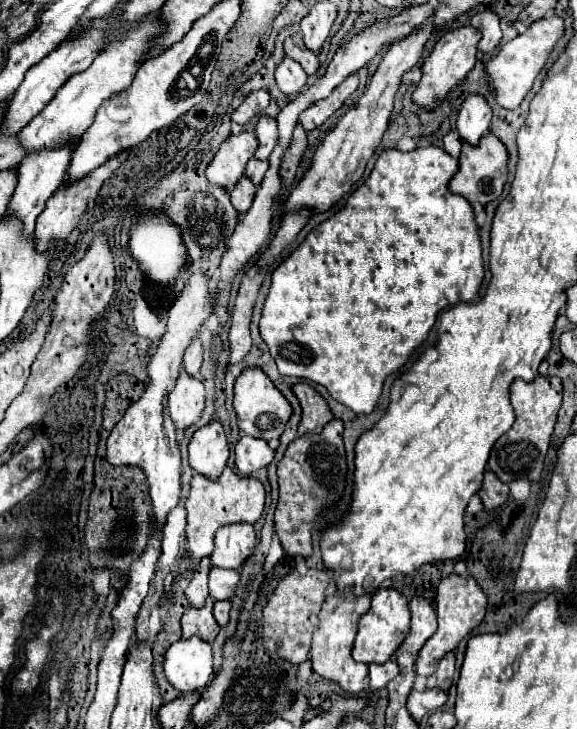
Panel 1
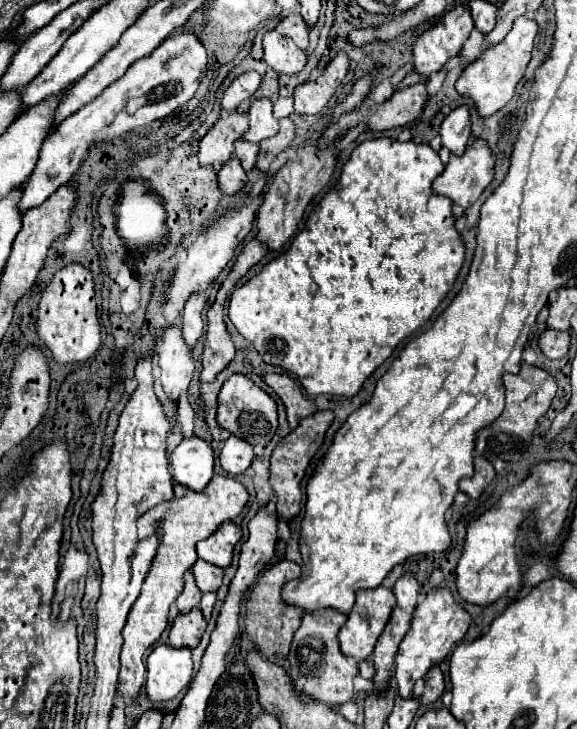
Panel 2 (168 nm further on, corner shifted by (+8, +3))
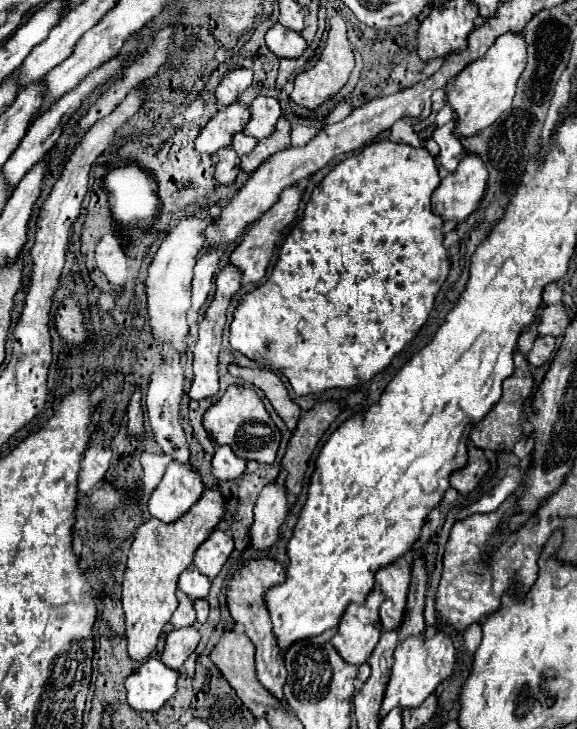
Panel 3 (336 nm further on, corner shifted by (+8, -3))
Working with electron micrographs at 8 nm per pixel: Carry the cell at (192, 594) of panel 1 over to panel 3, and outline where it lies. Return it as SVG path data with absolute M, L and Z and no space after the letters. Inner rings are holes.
M176 592L176 598L178 598L178 608L176 612L172 614L170 622L174 628L186 628L186 626L192 626L196 622L196 612L192 608L192 600L188 596L184 596L184 592Z

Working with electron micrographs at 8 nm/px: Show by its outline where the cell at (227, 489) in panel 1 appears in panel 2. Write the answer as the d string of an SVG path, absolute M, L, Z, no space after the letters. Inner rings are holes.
M214 474L208 486L202 492L194 492L182 484L174 484L174 498L170 502L158 504L150 508L140 520L138 520L138 534L140 538L146 538L154 532L154 524L162 522L162 542L158 546L156 558L152 562L152 570L148 572L148 578L144 580L140 598L134 602L126 626L122 630L122 654L120 654L120 680L116 690L116 700L122 700L124 706L132 704L146 682L146 664L144 656L146 650L160 638L168 624L168 608L178 598L182 586L184 586L184 572L192 568L196 562L196 542L208 538L222 522L234 520L248 502L248 490L244 484L236 482L234 478Z

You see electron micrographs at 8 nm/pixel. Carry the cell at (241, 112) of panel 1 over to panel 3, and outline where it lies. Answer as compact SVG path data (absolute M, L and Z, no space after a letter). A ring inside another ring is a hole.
M236 68L226 72L226 76L220 80L220 84L214 90L216 100L222 106L228 106L232 102L236 102L236 98L252 84L252 70L246 68Z

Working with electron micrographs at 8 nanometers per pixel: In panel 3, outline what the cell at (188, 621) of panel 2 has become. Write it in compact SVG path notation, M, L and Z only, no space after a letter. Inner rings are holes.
M194 626L172 630L166 636L166 646L164 646L160 660L172 670L180 670L186 658L196 650L198 642L200 642L200 634Z

